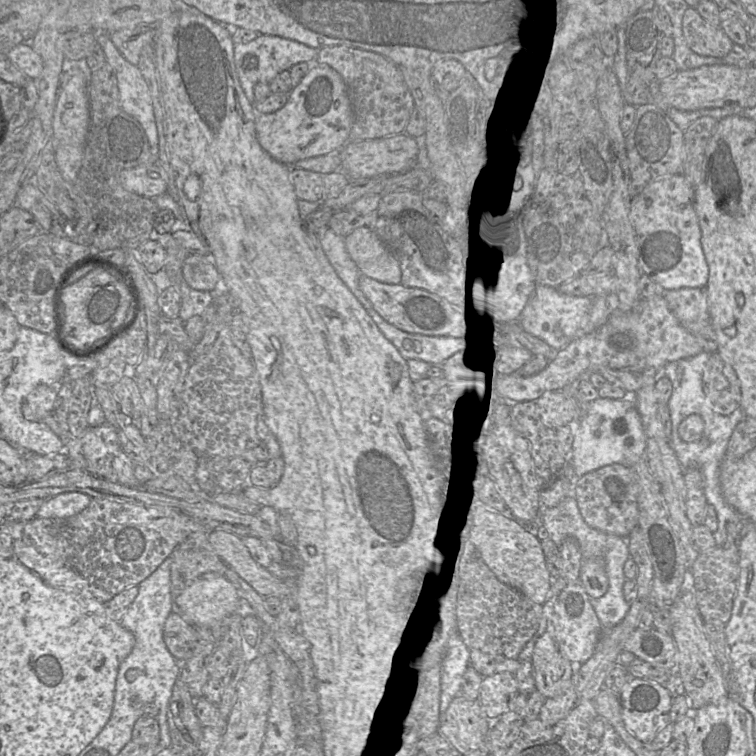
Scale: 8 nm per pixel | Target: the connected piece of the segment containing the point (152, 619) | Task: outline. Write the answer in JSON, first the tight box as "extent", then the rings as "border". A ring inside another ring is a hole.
{"extent":[118,555,180,748],"border":[[[171,555],[144,581],[138,585],[138,594],[123,614],[119,623],[130,631],[135,644],[130,654],[120,663],[118,675],[126,673],[131,688],[138,691],[141,703],[154,704],[158,708],[158,724],[161,732],[158,747],[170,748],[170,736],[167,722],[167,707],[172,689],[179,677],[180,662],[168,651],[163,640],[163,628],[167,617],[172,613],[173,597],[170,582]]]}

